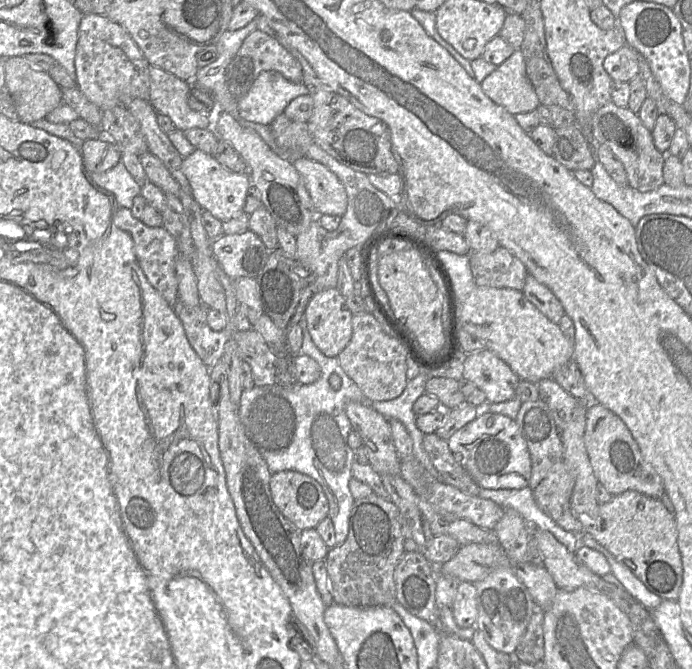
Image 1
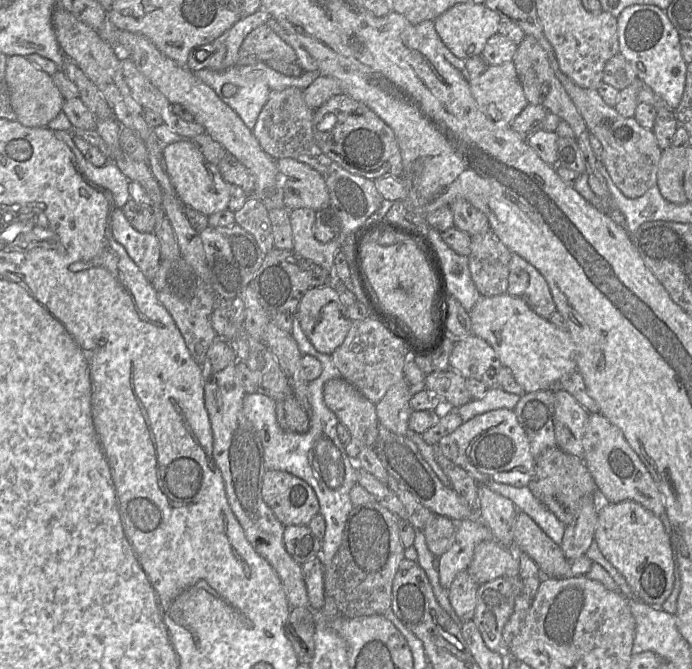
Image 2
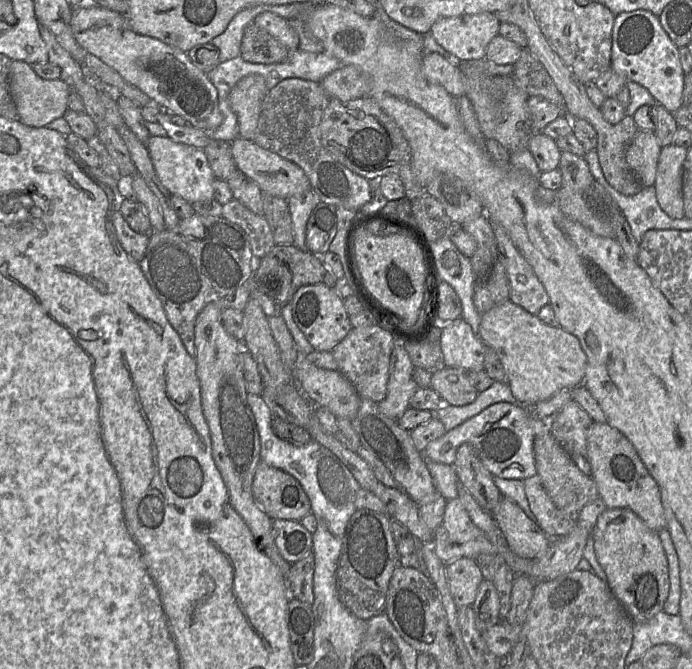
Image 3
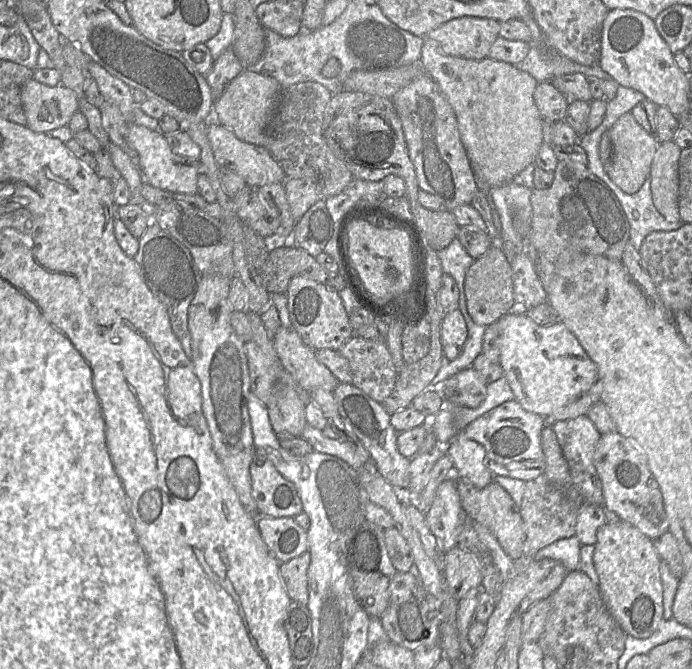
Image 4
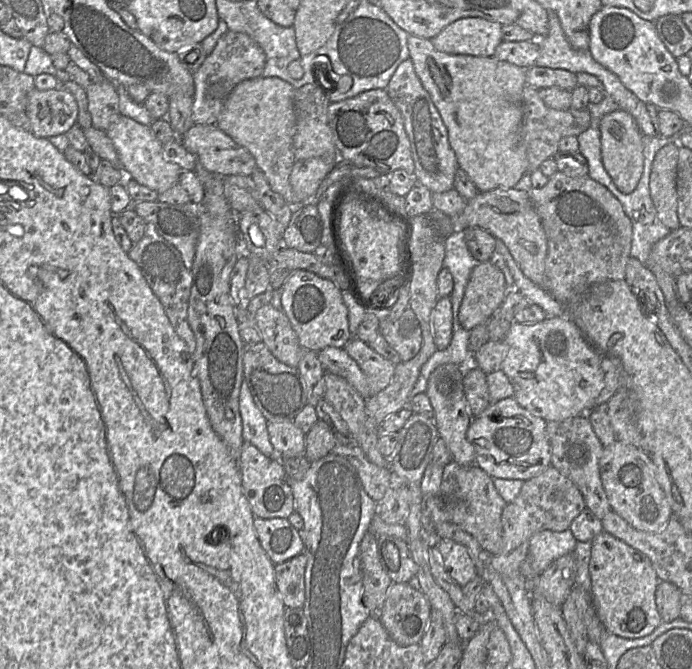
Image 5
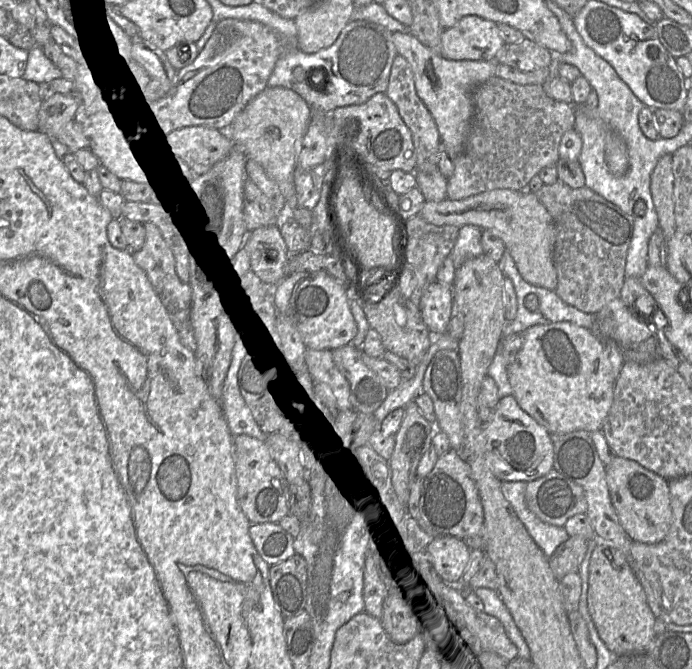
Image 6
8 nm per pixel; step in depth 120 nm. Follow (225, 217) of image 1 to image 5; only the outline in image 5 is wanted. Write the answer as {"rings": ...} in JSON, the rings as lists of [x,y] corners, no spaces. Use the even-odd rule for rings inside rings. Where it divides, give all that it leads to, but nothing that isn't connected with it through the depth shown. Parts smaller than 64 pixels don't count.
{"rings":[[[121,115],[105,132],[117,151],[121,170],[127,178],[131,178],[159,194],[178,184],[183,170],[177,164],[167,160],[163,145],[157,140],[150,126]]]}

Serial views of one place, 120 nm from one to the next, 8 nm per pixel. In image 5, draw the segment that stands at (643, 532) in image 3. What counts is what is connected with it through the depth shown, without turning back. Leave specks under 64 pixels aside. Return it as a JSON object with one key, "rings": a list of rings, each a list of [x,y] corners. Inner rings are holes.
{"rings":[[[606,531],[598,534],[591,545],[591,603],[604,630],[626,639],[651,634],[663,622],[655,603],[659,579],[649,558]]]}

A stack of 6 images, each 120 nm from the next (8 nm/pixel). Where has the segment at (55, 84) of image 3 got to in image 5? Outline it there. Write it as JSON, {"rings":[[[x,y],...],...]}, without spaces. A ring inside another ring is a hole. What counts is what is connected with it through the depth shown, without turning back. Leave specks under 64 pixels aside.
{"rings":[[[61,87],[50,90],[34,88],[28,95],[26,113],[30,119],[31,133],[39,138],[50,138],[70,130],[77,122],[78,106],[75,97]]]}

